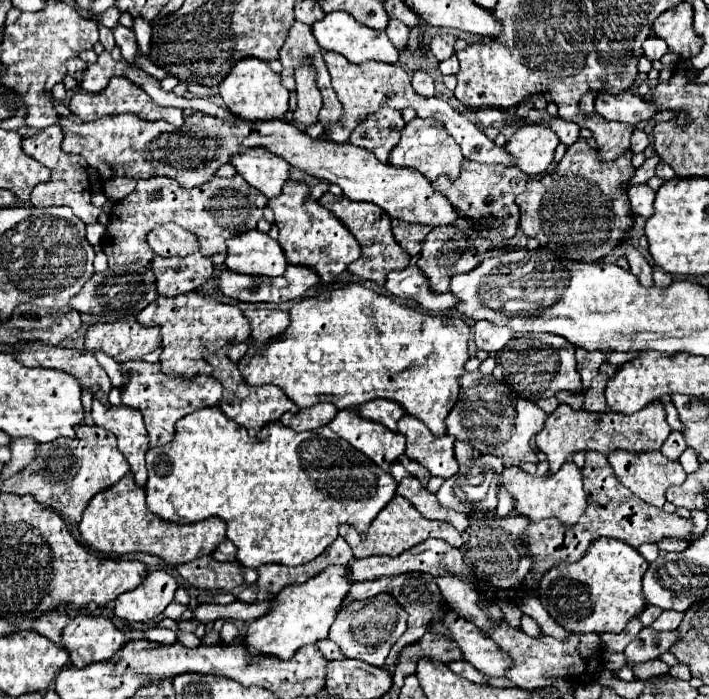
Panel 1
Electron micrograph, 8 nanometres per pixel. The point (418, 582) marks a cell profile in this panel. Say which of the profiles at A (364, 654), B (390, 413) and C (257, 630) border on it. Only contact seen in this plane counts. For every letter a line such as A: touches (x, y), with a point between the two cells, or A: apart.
A: touches (399, 637)
B: apart
C: touches (346, 594)

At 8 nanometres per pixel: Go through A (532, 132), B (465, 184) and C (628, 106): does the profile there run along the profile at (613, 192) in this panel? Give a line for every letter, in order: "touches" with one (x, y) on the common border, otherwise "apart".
A: touches (547, 170)
B: touches (517, 204)
C: apart

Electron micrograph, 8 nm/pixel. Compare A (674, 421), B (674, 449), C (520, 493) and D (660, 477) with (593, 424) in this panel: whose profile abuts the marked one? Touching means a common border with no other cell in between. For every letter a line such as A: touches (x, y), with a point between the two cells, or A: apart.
A: touches (666, 414)
B: touches (665, 440)
C: touches (559, 467)
D: touches (632, 451)

